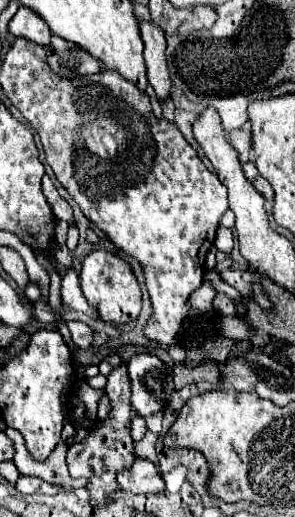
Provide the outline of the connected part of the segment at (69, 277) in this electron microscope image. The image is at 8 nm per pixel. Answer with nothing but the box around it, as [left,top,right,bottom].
[57,264,99,320]

